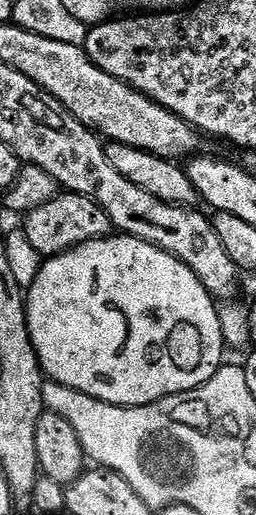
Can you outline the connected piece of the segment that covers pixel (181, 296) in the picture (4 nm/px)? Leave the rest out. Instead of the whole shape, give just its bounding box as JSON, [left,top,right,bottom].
[25,235,225,407]

